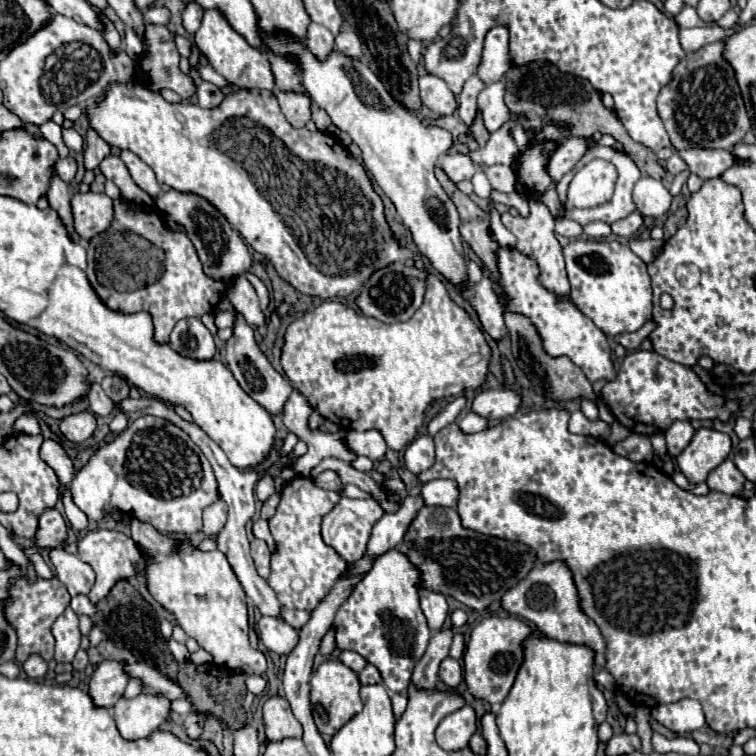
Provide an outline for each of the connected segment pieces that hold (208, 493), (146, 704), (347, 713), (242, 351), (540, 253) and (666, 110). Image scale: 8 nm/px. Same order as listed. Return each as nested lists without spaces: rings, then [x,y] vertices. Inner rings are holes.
[[[139,416],[75,474],[71,494],[93,522],[109,512],[123,512],[153,524],[163,534],[193,534],[201,530],[201,512],[217,500],[219,492],[209,460],[179,426],[163,418]]]
[[[139,694],[137,698],[121,698],[113,706],[113,718],[117,724],[117,730],[127,740],[145,738],[151,732],[159,730],[161,724],[167,722],[171,712],[171,700],[157,694],[157,696],[145,696]]]
[[[327,660],[313,672],[313,676],[311,676],[311,706],[313,706],[315,724],[321,734],[333,736],[355,714],[359,714],[363,710],[363,702],[359,698],[359,686],[361,684],[359,684],[357,674],[337,660]]]
[[[235,312],[235,324],[233,324],[233,336],[227,340],[227,366],[233,372],[235,380],[239,382],[239,386],[255,400],[259,402],[271,416],[279,414],[283,410],[283,404],[287,402],[289,394],[293,392],[289,380],[285,380],[267,360],[267,356],[259,350],[259,344],[255,340],[253,328],[245,322],[245,318],[241,316],[241,312]]]
[[[531,200],[531,216],[529,218],[521,218],[521,216],[511,216],[509,212],[501,214],[501,222],[505,228],[509,228],[515,236],[517,236],[517,250],[531,256],[533,260],[537,260],[539,268],[541,268],[541,284],[563,296],[563,298],[569,298],[569,280],[567,280],[567,272],[565,272],[565,262],[563,262],[563,254],[561,254],[561,246],[555,238],[555,232],[553,232],[553,224],[555,224],[555,218],[549,214],[549,210],[539,202],[539,200]]]
[[[723,42],[687,54],[673,70],[671,82],[657,96],[657,112],[675,150],[727,148],[739,144],[751,128],[733,68],[723,60]]]

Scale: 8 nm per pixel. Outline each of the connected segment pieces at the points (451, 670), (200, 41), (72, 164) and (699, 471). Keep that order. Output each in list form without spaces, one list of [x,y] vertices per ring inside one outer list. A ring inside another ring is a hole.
[[[445,658],[441,662],[441,668],[439,668],[439,678],[445,682],[447,688],[457,688],[463,680],[461,662],[455,660],[455,658]]]
[[[205,10],[201,28],[195,32],[195,44],[201,50],[201,54],[209,58],[209,64],[231,84],[239,88],[263,88],[263,90],[275,88],[275,78],[267,56],[259,48],[251,46],[239,32],[235,32],[231,24],[225,20],[225,16],[221,16],[221,12]]]
[[[69,154],[67,158],[57,160],[55,172],[59,174],[61,180],[65,180],[67,184],[73,184],[73,178],[75,178],[75,174],[77,174],[77,162],[75,162],[75,158]]]
[[[701,428],[689,446],[677,456],[677,466],[691,484],[705,482],[709,472],[717,468],[731,452],[731,438],[723,432]]]

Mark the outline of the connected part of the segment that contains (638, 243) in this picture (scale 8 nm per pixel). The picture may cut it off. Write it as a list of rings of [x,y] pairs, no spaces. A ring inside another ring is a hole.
[[[629,240],[629,246],[635,250],[635,254],[643,260],[643,262],[651,262],[657,254],[659,248],[663,246],[663,240]]]

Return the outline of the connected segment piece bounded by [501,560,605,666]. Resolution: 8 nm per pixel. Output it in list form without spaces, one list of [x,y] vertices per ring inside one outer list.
[[[553,560],[549,564],[533,568],[525,580],[521,580],[503,596],[501,604],[507,612],[533,622],[541,632],[559,642],[591,646],[595,650],[595,664],[605,664],[605,640],[597,624],[593,624],[593,620],[589,620],[589,616],[581,612],[581,600],[577,596],[577,586],[573,584],[573,574],[569,572],[569,566],[563,560]]]

